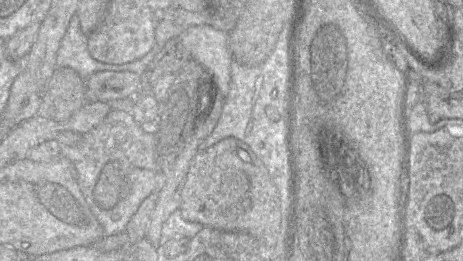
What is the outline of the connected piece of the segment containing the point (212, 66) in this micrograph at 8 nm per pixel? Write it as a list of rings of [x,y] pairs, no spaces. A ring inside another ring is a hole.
[[[203,24],[189,27],[177,38],[189,51],[191,58],[211,74],[217,90],[227,97],[233,62],[228,45],[229,33]]]

